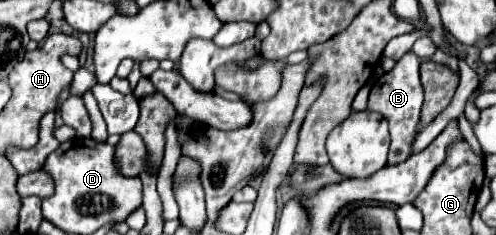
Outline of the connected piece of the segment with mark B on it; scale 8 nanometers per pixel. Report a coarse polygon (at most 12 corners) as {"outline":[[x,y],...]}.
{"outline":[[405,53],[371,87],[383,113],[389,163],[411,155],[423,105],[419,63]]}

